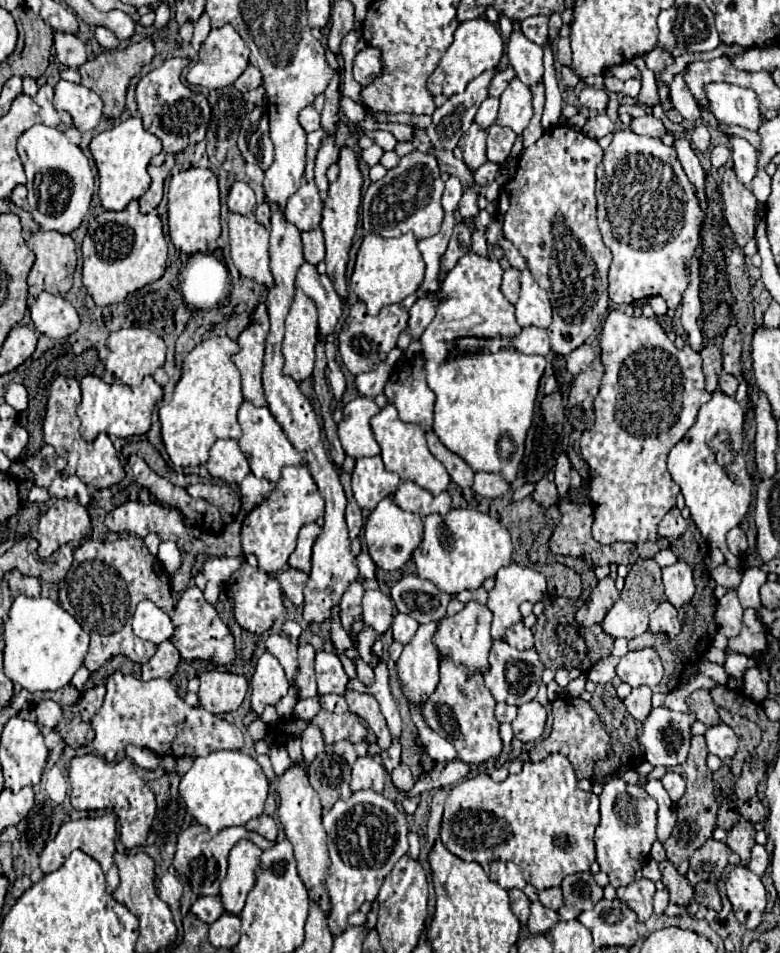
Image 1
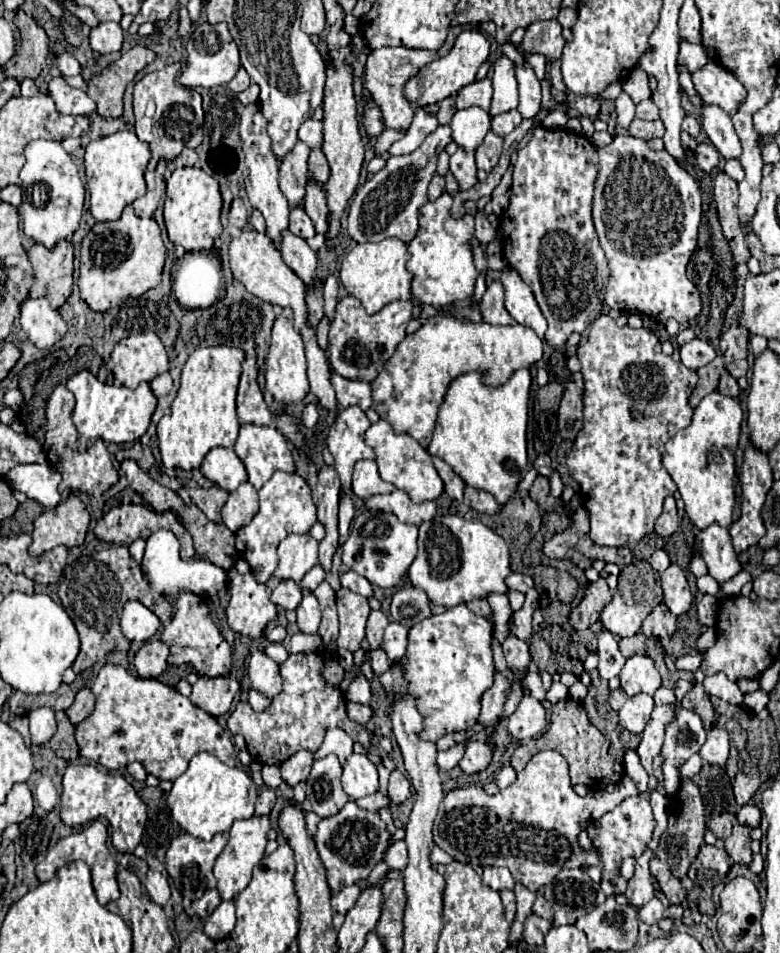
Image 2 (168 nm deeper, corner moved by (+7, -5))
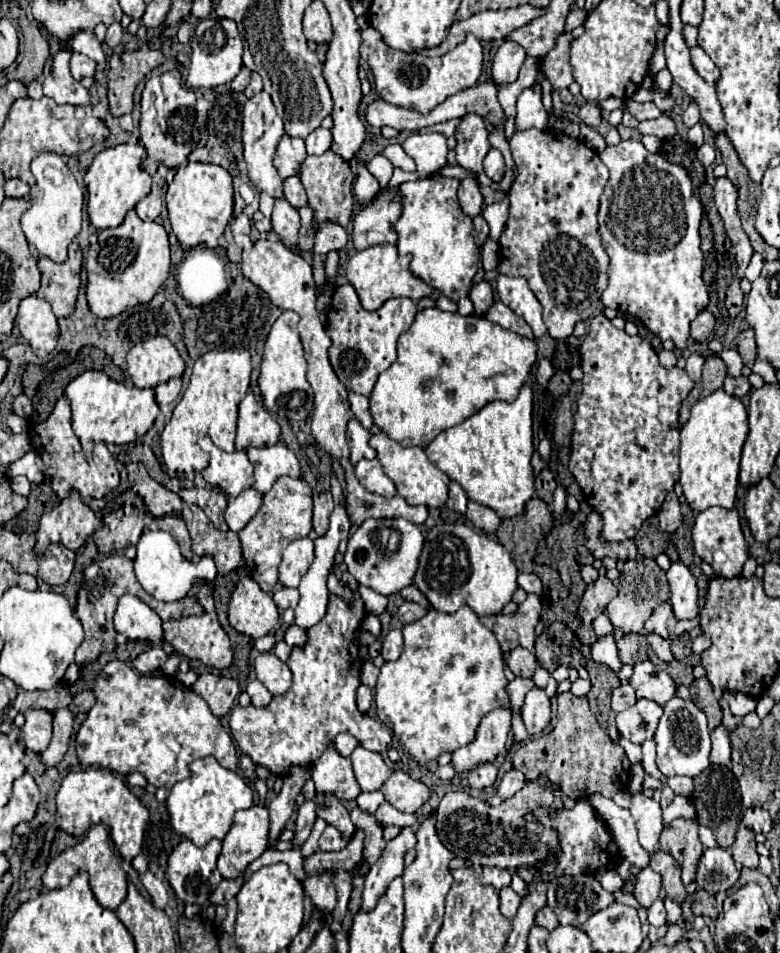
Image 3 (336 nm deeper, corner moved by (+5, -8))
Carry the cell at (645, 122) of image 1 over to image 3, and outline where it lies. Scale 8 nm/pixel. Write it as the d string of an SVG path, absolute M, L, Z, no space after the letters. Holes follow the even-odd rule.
M663 113L661 117L651 119L651 121L641 121L639 127L637 127L637 131L643 133L643 135L645 135L645 133L655 135L655 137L659 137L659 139L671 139L671 137L677 133L675 121L673 121L673 117L671 117L669 113Z

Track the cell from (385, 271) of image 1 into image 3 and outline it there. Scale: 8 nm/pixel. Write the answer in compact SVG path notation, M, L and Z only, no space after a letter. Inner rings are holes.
M389 243L375 245L365 251L355 253L347 265L347 279L355 287L363 309L375 311L391 297L409 297L413 301L419 301L421 297L429 297L435 289L431 285L427 285L425 281L421 281L419 277L415 277L409 269L409 263L411 263L411 255L401 257L397 253L397 247L389 245Z

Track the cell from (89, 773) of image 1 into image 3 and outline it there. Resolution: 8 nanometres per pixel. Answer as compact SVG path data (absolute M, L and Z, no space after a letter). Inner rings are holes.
M83 769L83 771L69 773L63 779L61 789L57 793L55 819L59 829L75 837L83 835L91 825L97 825L97 823L105 825L121 857L131 861L141 853L149 811L141 805L141 801L127 789L123 779L117 777L115 773L107 769Z

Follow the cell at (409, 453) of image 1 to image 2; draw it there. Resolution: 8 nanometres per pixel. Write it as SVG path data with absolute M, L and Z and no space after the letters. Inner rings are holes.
M377 420L365 432L365 442L375 450L381 478L385 482L391 482L395 488L405 490L413 502L419 504L419 502L435 500L441 496L443 482L441 482L427 450L415 438L411 438L409 434L397 434L389 422Z

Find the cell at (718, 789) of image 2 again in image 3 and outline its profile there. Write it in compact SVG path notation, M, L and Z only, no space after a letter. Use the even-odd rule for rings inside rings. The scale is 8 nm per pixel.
M709 765L703 773L693 777L693 783L695 783L695 789L691 793L691 803L697 809L697 821L701 825L707 825L713 831L719 847L723 849L731 847L735 841L735 833L741 821L741 815L743 815L743 805L739 799L739 783L733 771L729 767Z

